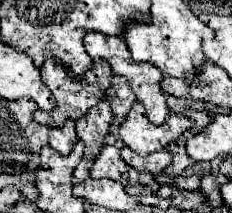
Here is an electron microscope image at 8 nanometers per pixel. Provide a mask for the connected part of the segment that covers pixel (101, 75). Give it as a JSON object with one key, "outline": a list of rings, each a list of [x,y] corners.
{"outline":[[[47,59],[41,69],[41,79],[49,87],[53,97],[57,99],[57,107],[51,113],[43,113],[39,109],[35,113],[35,121],[39,125],[47,125],[47,127],[63,127],[67,119],[77,121],[81,117],[85,117],[87,111],[105,97],[105,91],[111,87],[111,81],[113,81],[113,71],[107,61],[95,61],[93,69],[91,69],[91,73],[87,73],[87,77],[71,77],[71,73],[67,73],[67,69],[63,69],[63,65],[55,63],[53,59]]]}

